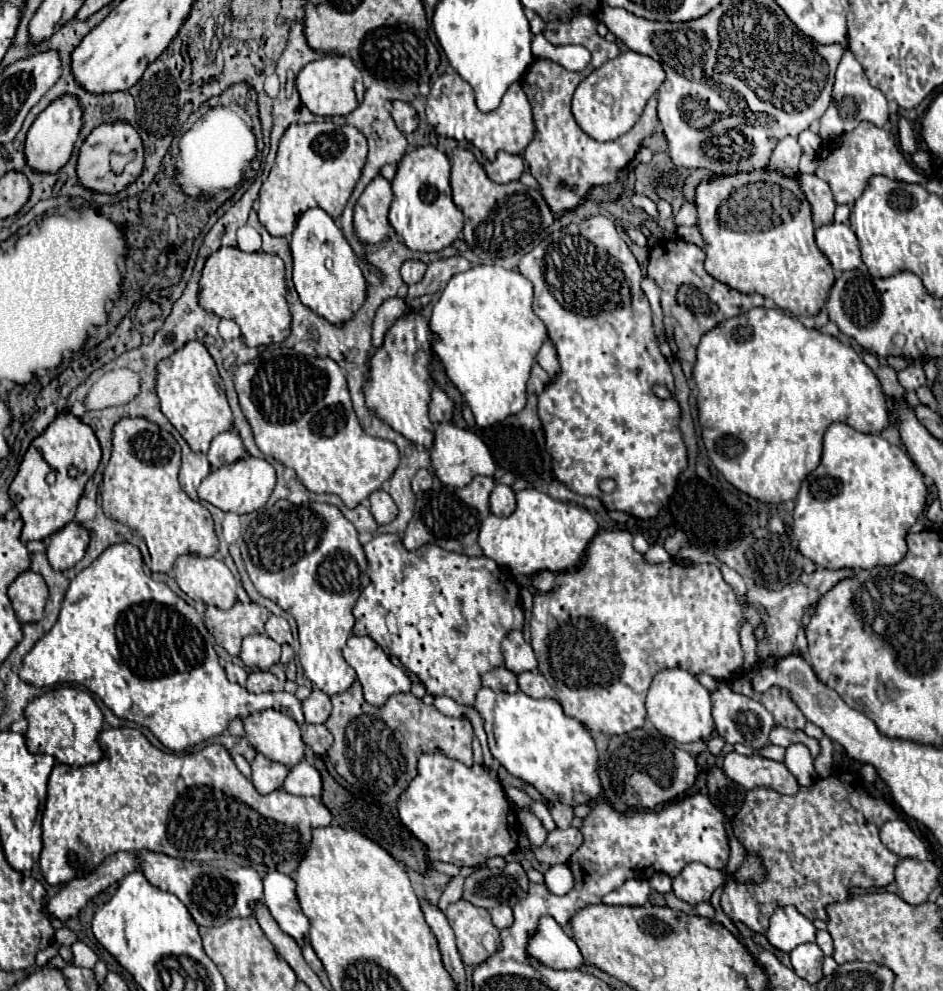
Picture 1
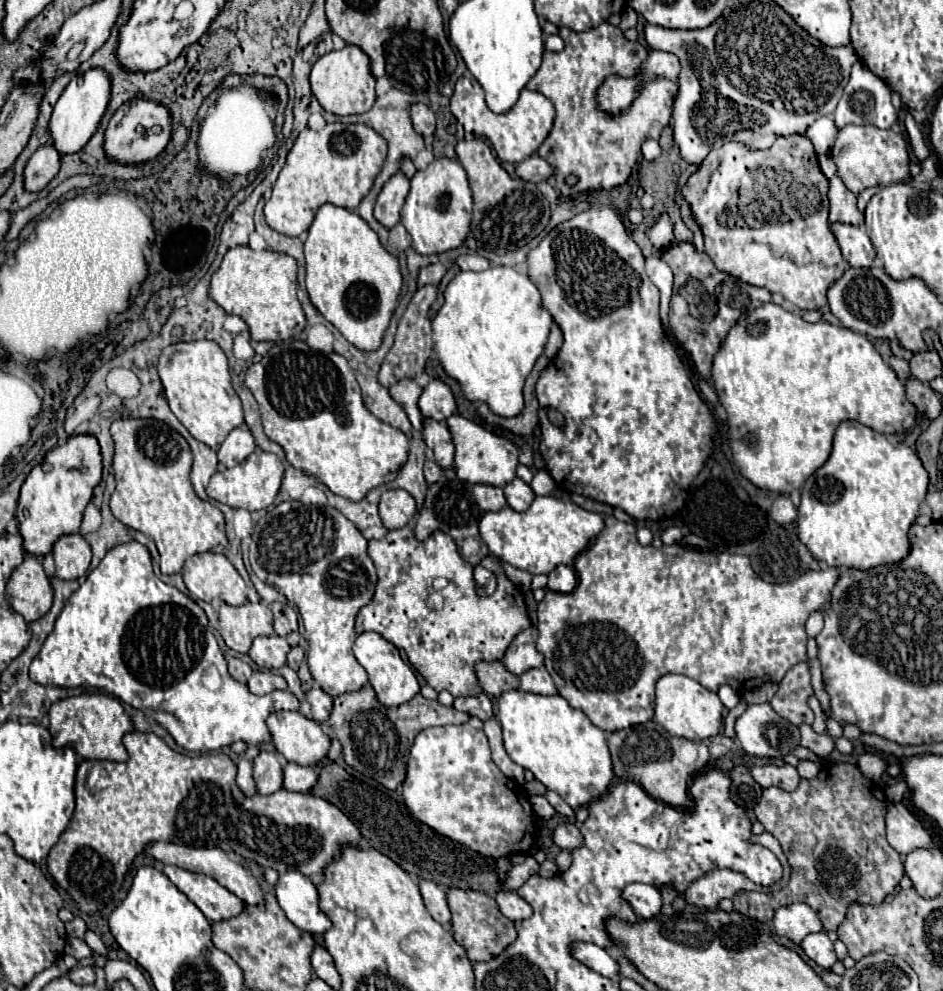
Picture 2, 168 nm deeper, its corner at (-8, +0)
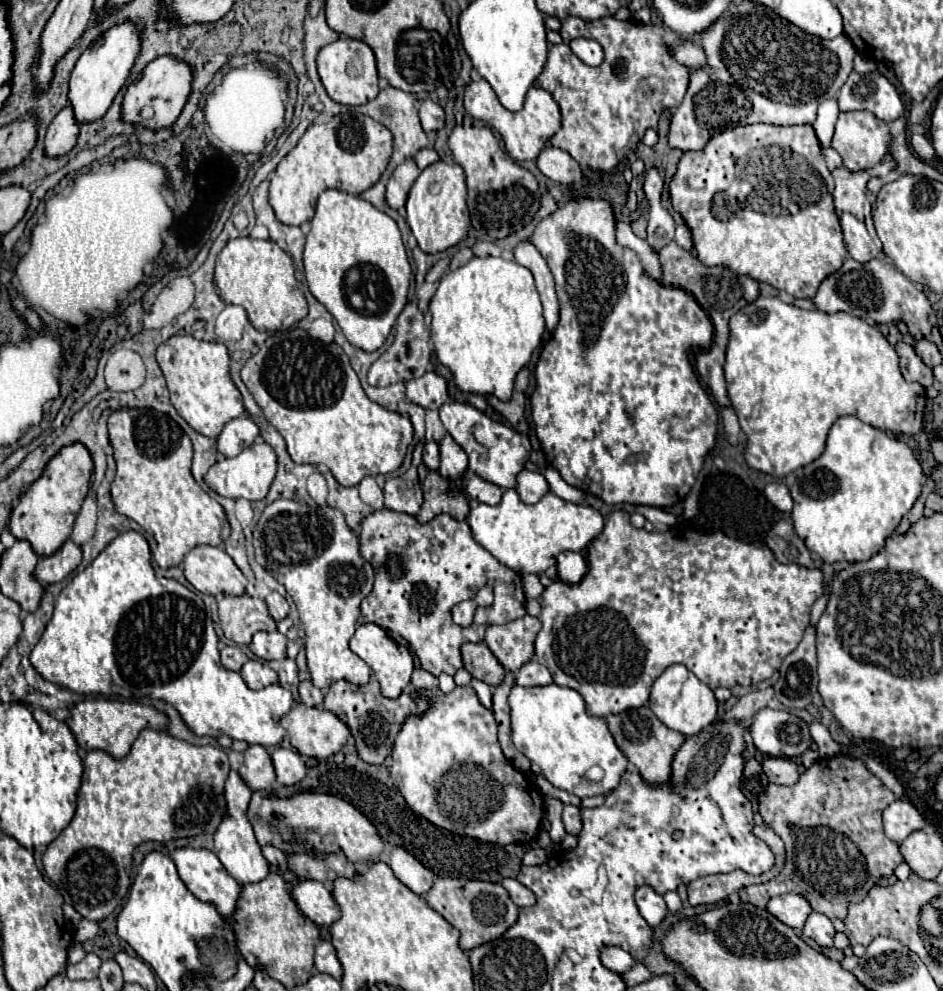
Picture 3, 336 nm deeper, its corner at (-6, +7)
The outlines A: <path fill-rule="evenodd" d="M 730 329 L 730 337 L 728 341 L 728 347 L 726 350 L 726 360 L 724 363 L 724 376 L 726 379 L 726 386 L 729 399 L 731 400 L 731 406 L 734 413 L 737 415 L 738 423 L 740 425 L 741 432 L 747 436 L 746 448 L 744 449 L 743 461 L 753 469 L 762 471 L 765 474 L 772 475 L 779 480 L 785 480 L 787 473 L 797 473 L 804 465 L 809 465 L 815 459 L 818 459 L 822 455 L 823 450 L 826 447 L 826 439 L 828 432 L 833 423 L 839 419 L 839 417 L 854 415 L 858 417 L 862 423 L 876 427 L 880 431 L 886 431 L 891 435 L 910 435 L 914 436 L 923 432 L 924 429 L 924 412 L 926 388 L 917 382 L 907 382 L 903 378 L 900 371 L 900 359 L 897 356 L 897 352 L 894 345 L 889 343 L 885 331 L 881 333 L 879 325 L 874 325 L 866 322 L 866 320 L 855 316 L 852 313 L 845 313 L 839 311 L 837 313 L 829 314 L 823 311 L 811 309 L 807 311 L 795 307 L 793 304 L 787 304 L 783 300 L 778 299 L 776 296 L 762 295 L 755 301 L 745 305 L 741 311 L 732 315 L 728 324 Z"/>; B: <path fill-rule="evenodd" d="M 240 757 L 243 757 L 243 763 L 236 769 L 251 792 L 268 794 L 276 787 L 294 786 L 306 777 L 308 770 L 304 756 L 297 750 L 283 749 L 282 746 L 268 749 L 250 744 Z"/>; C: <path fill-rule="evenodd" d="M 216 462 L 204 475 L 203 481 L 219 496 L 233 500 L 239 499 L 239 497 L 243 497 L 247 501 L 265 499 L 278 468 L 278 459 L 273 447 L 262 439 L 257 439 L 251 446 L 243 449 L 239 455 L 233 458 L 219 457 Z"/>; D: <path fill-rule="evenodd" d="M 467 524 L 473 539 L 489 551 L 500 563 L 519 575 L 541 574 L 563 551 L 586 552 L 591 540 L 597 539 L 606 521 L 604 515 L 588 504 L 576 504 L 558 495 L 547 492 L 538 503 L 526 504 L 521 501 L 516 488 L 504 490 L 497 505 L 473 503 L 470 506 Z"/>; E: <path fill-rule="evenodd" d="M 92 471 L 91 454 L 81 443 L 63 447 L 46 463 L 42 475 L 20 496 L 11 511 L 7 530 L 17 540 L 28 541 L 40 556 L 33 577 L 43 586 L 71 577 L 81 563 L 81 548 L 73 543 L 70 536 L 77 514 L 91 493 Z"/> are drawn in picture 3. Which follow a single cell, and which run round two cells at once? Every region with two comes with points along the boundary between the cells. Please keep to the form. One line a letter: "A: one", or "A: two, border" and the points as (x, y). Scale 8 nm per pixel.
A: one
B: two, border (269, 749), (272, 766), (275, 769), (275, 783), (277, 786)
C: one
D: one
E: two, border (69, 539), (56, 551), (40, 557)

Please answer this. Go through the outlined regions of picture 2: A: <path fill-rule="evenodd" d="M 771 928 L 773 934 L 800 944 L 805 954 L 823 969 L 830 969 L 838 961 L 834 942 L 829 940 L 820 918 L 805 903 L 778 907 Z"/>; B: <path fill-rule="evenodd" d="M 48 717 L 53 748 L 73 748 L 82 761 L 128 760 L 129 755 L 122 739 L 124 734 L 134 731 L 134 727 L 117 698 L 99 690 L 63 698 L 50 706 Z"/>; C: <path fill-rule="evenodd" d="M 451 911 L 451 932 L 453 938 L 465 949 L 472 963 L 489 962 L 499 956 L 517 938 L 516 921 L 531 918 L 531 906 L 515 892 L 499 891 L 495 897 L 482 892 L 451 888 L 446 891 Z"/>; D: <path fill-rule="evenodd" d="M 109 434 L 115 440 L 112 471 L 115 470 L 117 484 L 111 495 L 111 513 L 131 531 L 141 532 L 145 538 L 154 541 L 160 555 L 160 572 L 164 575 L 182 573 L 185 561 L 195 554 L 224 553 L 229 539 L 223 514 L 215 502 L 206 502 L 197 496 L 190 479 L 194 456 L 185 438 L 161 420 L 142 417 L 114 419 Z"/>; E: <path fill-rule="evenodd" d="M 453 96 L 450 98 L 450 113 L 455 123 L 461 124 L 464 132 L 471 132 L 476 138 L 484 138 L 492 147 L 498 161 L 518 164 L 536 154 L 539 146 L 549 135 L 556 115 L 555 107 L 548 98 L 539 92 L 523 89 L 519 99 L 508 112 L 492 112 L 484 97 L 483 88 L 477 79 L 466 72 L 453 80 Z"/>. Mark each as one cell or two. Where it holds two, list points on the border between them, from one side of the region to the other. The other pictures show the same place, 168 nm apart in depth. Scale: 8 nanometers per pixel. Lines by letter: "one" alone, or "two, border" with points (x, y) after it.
A: two, border (823, 931), (810, 933), (800, 945)
B: one
C: two, border (494, 897), (498, 909), (514, 922)
D: one
E: one

